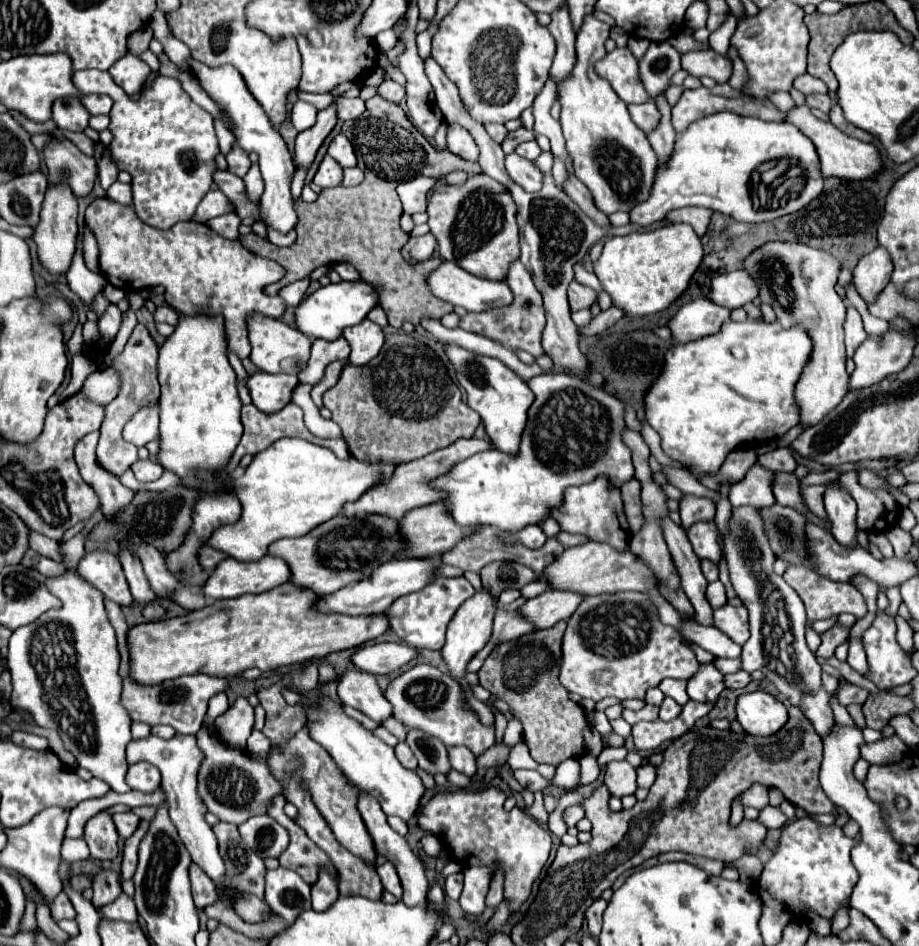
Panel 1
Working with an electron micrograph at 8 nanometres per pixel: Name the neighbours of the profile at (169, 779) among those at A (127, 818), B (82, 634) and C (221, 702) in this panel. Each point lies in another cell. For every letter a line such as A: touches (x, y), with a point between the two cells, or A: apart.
A: apart
B: touches (125, 752)
C: apart

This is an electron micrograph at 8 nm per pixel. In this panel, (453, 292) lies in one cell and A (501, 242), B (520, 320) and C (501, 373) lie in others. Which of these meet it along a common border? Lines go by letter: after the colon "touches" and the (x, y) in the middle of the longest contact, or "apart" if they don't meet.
A: touches (473, 273)
B: touches (498, 307)
C: apart

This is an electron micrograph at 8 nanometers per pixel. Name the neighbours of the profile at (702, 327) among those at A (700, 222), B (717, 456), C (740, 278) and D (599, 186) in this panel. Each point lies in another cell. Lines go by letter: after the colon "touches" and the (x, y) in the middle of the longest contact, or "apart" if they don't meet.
A: apart
B: touches (702, 337)
C: touches (718, 303)
D: apart

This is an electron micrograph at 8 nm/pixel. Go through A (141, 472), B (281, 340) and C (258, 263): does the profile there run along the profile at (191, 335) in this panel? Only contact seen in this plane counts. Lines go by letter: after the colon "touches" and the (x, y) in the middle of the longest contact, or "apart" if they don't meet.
A: touches (161, 465)
B: apart
C: touches (214, 316)

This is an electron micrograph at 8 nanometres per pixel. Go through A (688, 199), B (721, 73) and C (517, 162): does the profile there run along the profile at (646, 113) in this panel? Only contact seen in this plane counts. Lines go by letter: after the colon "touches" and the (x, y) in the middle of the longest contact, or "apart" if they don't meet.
A: apart
B: apart
C: apart

